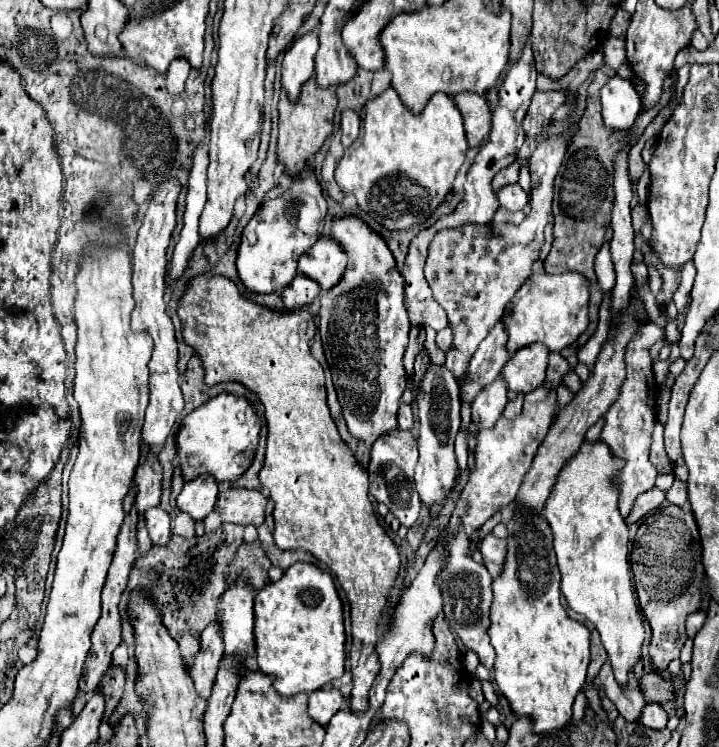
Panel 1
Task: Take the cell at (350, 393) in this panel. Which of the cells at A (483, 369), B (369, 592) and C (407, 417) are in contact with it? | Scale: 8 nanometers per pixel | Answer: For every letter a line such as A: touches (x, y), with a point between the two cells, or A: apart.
A: apart
B: touches (360, 465)
C: touches (397, 414)

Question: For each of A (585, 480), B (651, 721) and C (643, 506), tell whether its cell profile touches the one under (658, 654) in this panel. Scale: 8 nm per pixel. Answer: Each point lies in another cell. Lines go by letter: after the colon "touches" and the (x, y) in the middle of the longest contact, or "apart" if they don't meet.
A: touches (634, 583)
B: apart
C: touches (649, 513)

